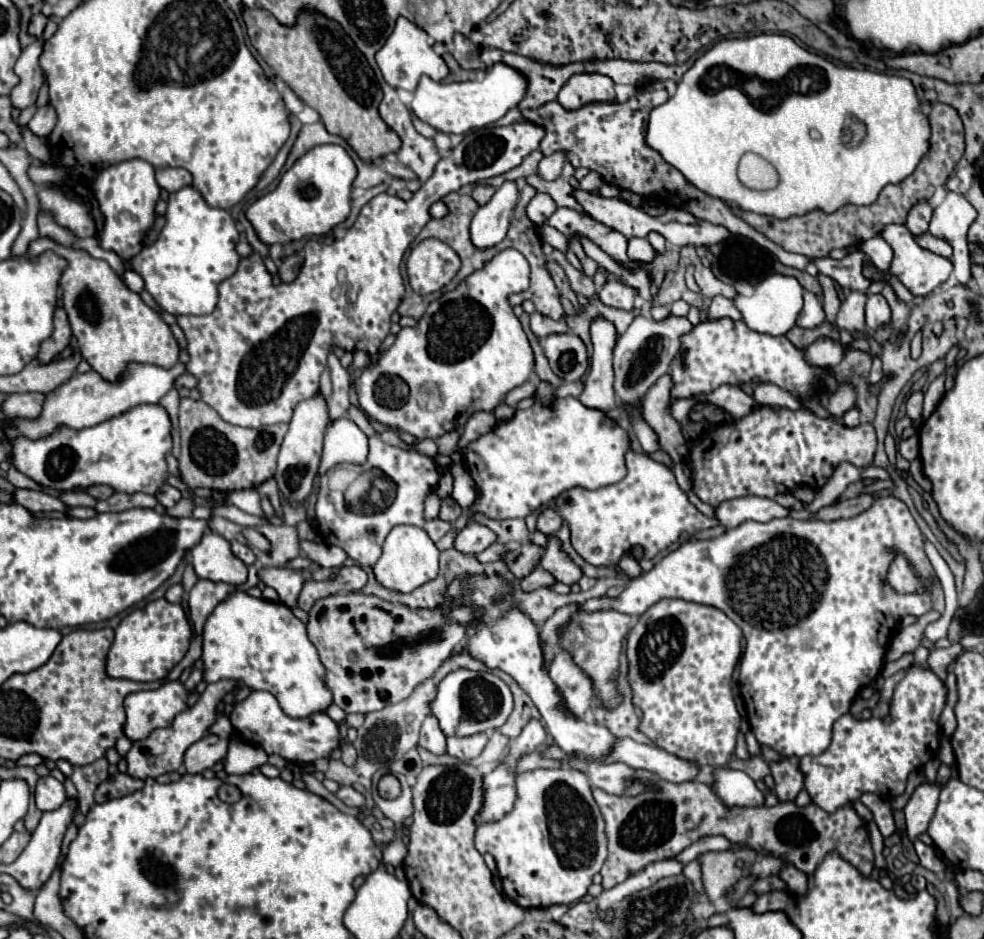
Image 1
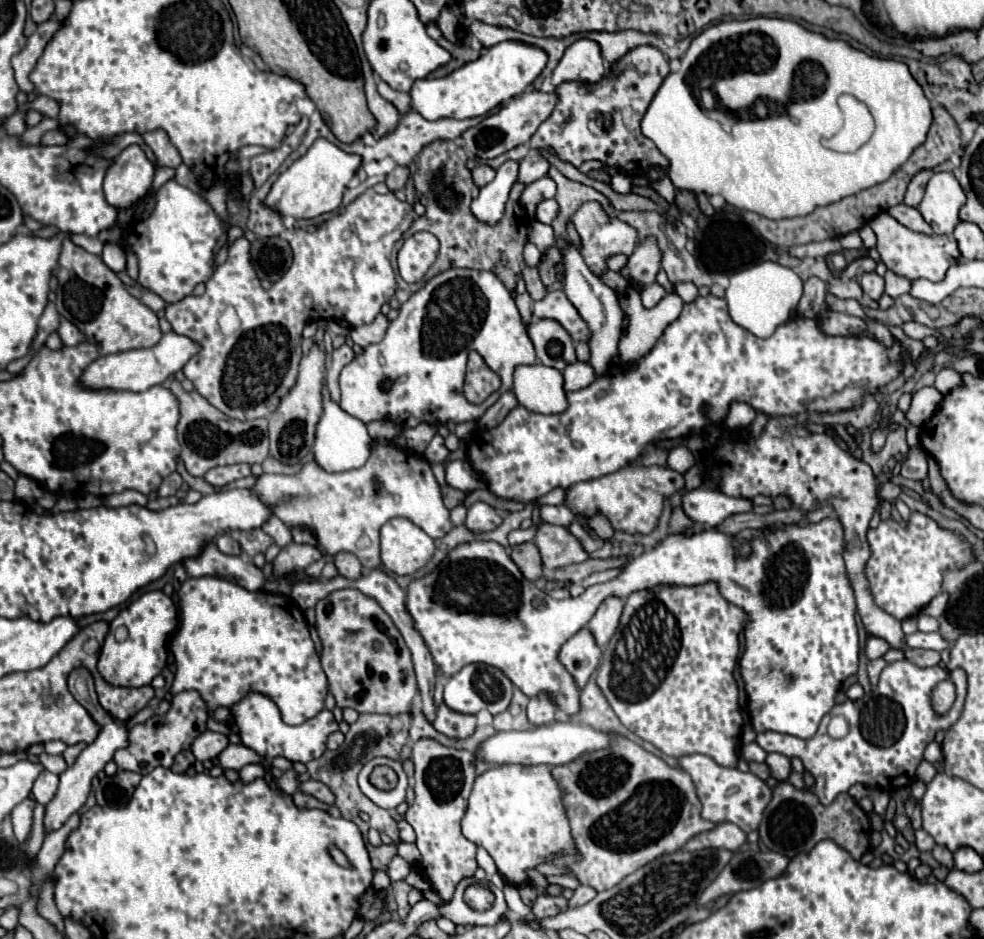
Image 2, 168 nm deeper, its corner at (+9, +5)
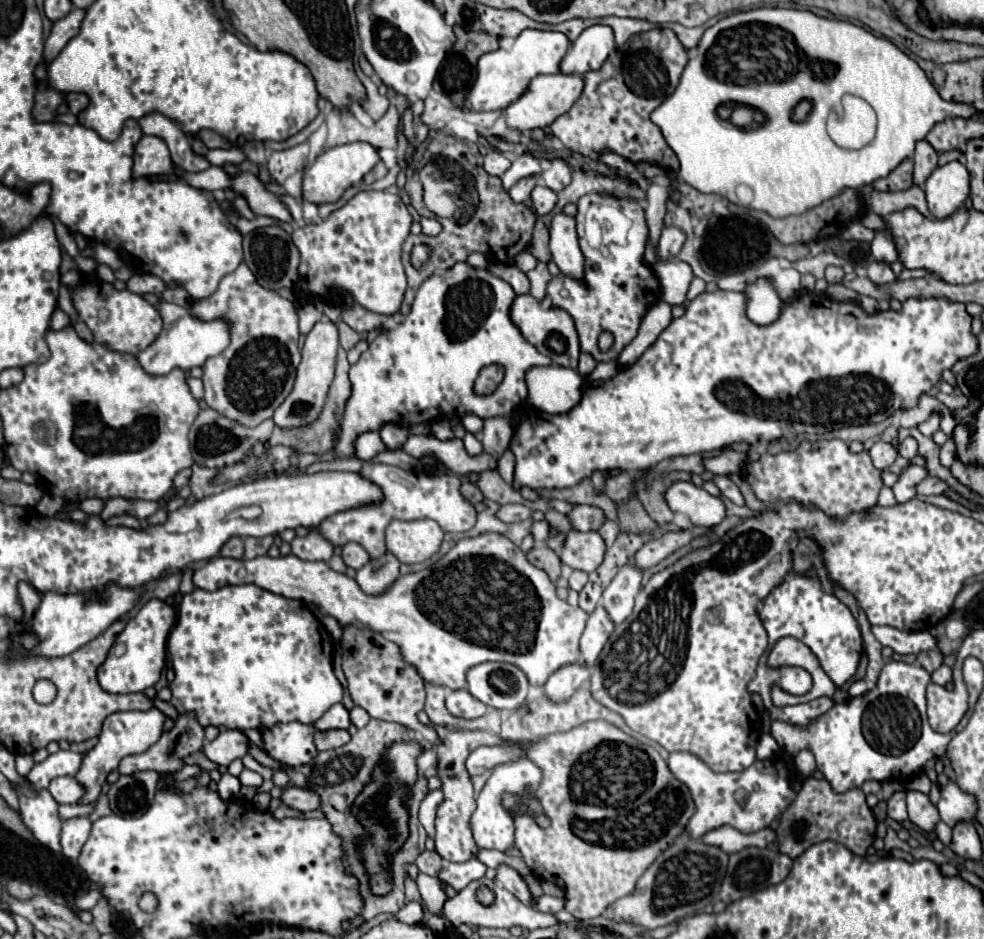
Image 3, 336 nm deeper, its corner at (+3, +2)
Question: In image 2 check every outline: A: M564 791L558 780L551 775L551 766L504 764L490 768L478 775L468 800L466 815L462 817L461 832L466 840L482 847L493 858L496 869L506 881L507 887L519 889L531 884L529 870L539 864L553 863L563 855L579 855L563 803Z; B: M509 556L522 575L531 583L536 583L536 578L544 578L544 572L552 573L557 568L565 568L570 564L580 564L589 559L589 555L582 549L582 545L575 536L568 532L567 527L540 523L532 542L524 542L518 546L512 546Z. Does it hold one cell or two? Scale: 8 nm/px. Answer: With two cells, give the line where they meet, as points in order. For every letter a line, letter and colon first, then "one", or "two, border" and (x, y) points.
A: one
B: two, border (533, 541), (539, 552), (544, 571)

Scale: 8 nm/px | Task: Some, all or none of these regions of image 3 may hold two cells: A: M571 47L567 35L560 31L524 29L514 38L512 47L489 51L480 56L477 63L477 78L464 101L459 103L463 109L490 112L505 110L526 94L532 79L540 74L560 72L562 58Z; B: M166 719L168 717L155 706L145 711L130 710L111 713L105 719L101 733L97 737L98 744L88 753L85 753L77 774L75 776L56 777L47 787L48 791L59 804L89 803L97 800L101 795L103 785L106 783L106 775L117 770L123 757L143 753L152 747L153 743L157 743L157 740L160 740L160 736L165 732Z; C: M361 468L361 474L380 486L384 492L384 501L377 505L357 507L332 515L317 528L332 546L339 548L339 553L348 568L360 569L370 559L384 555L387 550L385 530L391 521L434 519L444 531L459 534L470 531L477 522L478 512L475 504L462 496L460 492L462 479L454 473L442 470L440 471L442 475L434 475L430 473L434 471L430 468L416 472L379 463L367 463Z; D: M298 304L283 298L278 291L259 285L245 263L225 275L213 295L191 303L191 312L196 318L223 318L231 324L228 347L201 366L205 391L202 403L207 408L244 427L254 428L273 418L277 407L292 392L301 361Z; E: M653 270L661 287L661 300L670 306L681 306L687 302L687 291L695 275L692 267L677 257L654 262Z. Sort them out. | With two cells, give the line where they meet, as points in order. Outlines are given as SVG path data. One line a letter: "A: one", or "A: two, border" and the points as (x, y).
A: one
B: two, border (75, 776), (84, 788), (81, 801)
C: two, border (338, 547), (345, 542), (355, 541), (371, 558)
D: one
E: one

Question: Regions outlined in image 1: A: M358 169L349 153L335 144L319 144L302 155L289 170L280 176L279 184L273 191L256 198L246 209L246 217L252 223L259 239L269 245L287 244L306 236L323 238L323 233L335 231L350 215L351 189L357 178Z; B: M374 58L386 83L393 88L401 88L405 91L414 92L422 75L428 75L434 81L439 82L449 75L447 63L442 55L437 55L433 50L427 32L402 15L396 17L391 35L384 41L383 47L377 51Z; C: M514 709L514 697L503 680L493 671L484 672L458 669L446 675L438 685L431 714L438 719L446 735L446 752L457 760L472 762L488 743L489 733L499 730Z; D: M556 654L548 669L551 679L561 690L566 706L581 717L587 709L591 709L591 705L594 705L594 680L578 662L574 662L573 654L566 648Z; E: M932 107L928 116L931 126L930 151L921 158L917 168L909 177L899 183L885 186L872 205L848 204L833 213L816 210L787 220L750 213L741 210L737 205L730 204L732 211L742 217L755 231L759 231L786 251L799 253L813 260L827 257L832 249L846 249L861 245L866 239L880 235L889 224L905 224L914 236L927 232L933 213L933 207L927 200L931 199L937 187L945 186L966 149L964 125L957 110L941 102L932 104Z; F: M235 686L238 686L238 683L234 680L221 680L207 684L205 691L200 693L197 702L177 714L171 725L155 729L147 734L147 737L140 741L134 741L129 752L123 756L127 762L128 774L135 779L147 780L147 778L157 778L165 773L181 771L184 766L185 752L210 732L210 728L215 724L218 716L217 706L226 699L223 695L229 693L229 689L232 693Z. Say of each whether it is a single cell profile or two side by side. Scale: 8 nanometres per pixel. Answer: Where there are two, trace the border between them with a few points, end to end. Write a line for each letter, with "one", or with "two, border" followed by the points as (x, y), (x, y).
A: one
B: one
C: two, border (488, 733), (483, 731), (465, 736), (457, 736), (455, 734), (446, 736)
D: one
E: two, border (927, 199), (917, 200), (911, 206), (905, 223)
F: one

